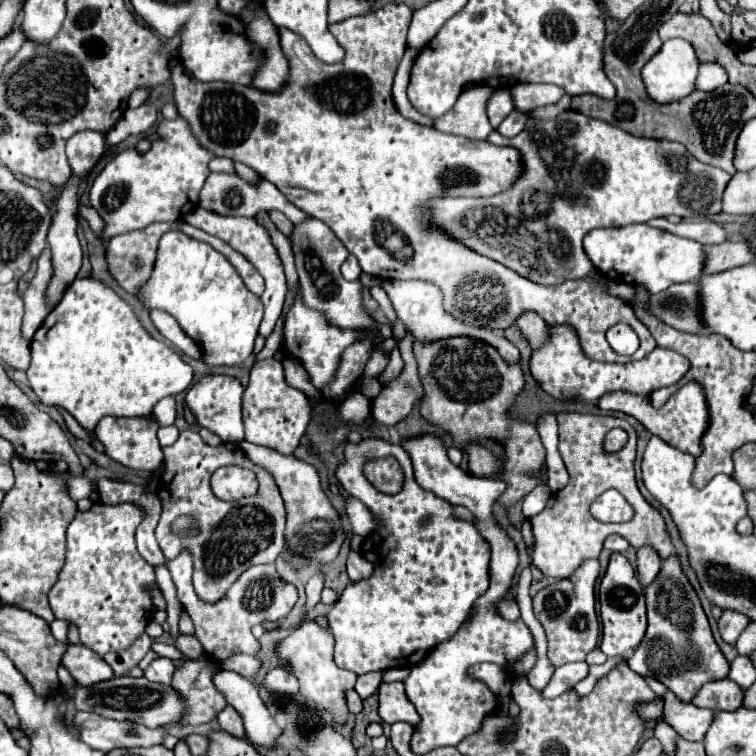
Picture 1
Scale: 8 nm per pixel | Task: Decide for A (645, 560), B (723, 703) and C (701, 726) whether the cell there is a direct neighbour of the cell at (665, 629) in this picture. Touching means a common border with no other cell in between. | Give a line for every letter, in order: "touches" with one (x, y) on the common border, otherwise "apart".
A: touches (656, 574)
B: touches (704, 683)
C: touches (678, 697)

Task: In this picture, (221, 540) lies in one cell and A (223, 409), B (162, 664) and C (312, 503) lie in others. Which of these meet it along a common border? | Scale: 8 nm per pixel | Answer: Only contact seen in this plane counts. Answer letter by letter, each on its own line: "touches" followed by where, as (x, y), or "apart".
A: touches (229, 443)
B: apart
C: touches (276, 486)

